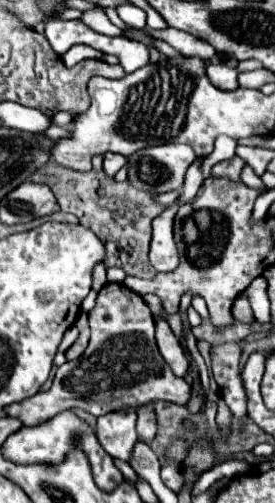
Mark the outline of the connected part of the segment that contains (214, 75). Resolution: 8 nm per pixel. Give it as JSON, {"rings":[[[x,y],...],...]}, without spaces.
{"rings":[[[209,64],[207,66],[207,76],[211,78],[211,82],[221,88],[221,90],[237,90],[239,82],[237,82],[237,70],[229,68],[225,64]]]}

